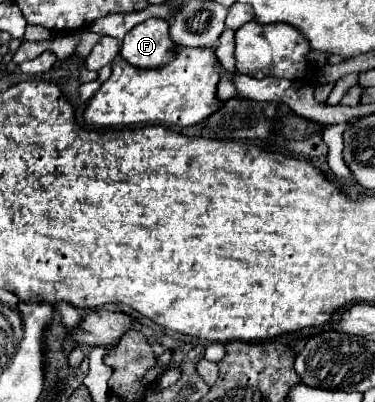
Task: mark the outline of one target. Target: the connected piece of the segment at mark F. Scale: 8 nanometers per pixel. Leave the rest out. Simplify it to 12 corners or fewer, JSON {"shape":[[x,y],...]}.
{"shape":[[148,19],[122,39],[122,59],[162,67],[174,55],[166,19]]}

